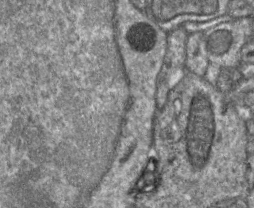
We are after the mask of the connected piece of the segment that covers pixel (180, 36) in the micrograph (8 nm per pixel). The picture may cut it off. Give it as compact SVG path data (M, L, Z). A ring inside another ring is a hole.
M178 27L167 35L167 50L163 65L157 75L156 105L158 111L165 106L170 91L179 84L186 73L186 40L188 35L183 27Z

